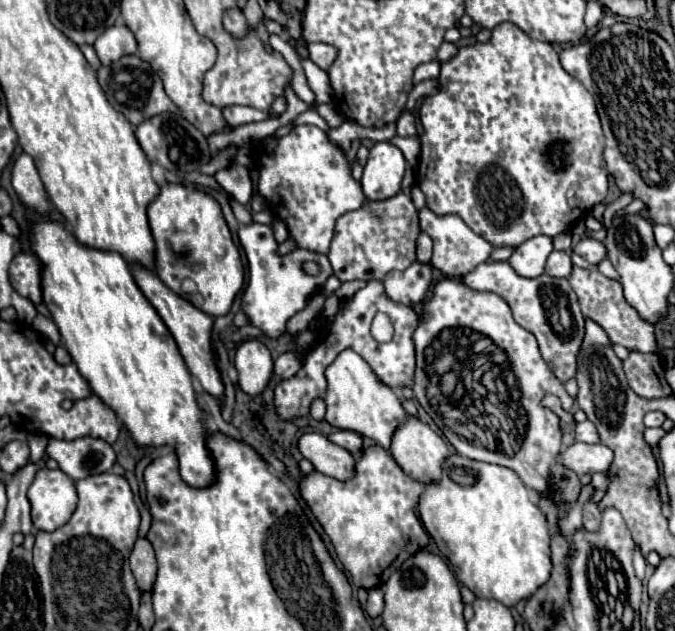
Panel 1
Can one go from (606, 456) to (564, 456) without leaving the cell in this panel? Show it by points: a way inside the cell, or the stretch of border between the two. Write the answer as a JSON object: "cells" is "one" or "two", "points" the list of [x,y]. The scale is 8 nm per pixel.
{"cells":"one","points":[[585,456]]}

